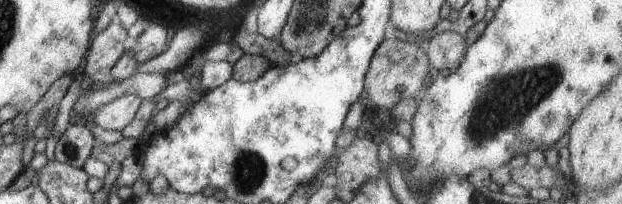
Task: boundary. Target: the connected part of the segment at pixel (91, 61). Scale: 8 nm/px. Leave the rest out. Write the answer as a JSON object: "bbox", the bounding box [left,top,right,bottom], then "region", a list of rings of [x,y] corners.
{"bbox":[84,19,127,77],"region":[[[115,19],[103,32],[94,35],[86,54],[84,74],[92,77],[105,68],[112,69],[124,55],[127,25]]]}

